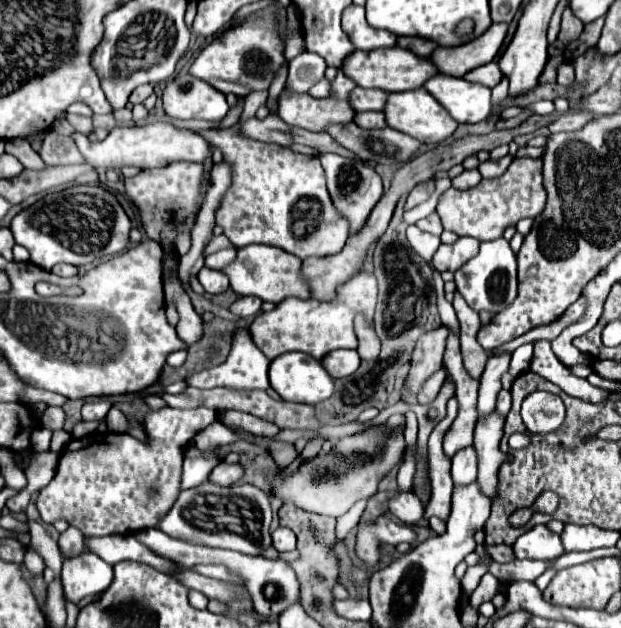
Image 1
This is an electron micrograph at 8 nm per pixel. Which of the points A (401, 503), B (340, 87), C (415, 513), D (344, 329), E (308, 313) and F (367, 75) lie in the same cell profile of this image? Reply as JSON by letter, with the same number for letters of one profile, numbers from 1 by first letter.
{"A":1,"B":2,"C":1,"D":3,"E":3,"F":4}

